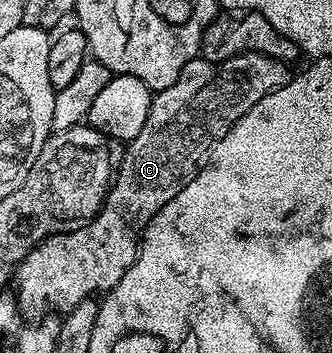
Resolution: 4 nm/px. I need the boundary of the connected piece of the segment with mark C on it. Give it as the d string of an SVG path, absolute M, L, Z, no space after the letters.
M249 51L219 63L210 63L201 57L188 61L180 77L176 77L176 81L168 85L168 89L157 92L151 98L148 121L144 121L144 129L140 129L140 133L136 133L136 137L125 144L126 151L124 147L114 181L97 217L80 229L49 235L17 264L16 298L19 312L27 320L42 321L53 316L50 315L53 311L71 311L73 307L80 305L80 301L111 291L120 277L124 277L132 261L136 261L142 232L152 221L152 217L156 217L156 213L160 213L160 209L164 209L164 205L168 205L168 201L172 201L172 197L176 197L176 193L180 193L180 189L184 189L184 185L188 185L188 181L196 177L214 144L229 133L232 124L240 121L240 117L244 117L244 113L248 113L248 109L252 109L252 105L256 105L260 97L288 85L290 78L291 64L261 55L258 51Z

